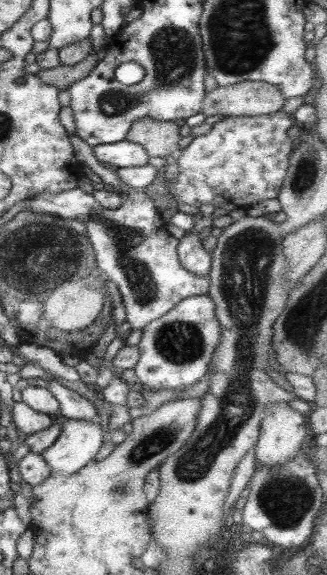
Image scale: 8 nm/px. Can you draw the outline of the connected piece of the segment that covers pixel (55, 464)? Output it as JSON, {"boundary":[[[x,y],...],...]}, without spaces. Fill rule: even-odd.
{"boundary":[[[98,417],[94,420],[66,418],[60,421],[60,432],[56,440],[39,455],[46,461],[51,472],[72,474],[94,459],[102,442]]]}

